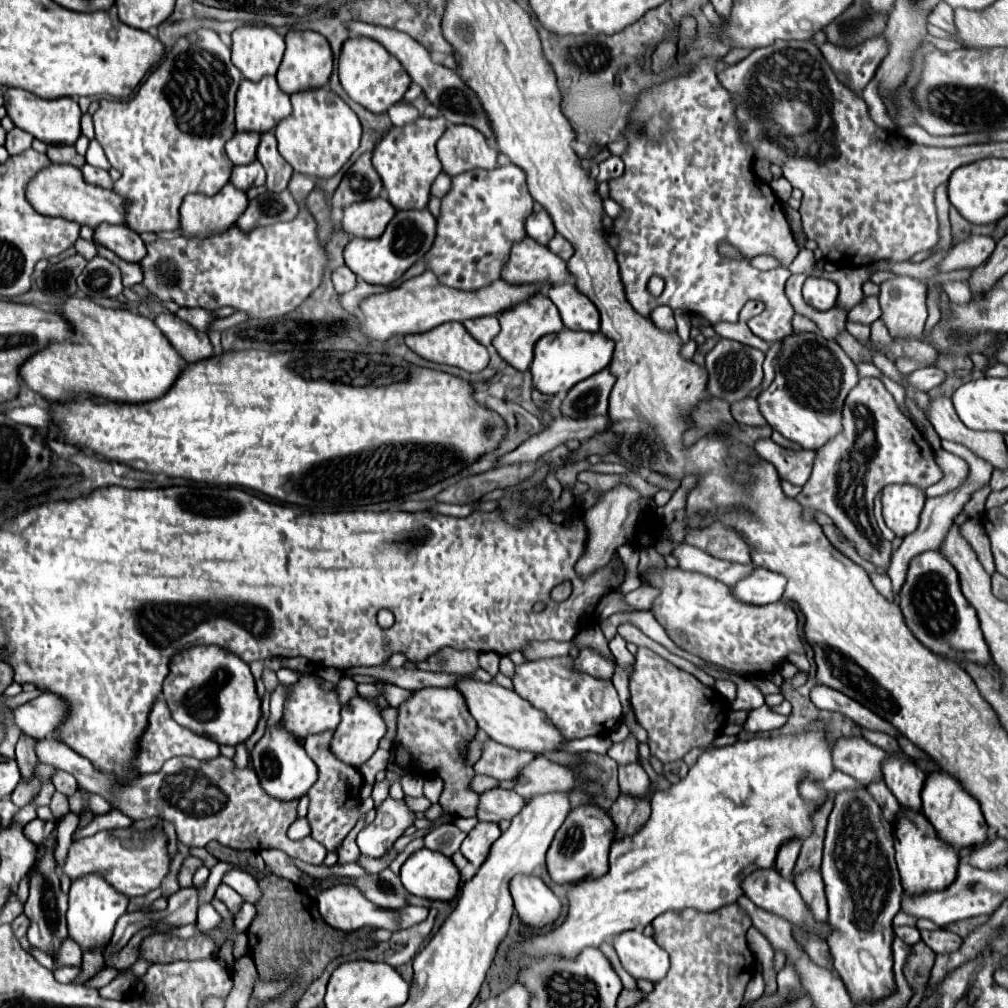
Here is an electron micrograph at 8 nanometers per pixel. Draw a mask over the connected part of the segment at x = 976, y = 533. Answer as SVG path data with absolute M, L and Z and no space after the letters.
M973 518L973 520L967 520L963 526L961 526L961 534L969 540L971 548L975 550L981 566L985 568L987 574L993 574L995 572L995 562L993 562L993 556L991 556L991 548L989 548L989 538L985 534L985 528L981 524L979 518Z

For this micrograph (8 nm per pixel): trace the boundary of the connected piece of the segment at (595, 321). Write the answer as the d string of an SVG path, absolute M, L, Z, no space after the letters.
M565 282L559 286L551 286L547 296L557 306L565 328L599 332L599 312L593 302L589 302L587 296L575 288L575 284Z

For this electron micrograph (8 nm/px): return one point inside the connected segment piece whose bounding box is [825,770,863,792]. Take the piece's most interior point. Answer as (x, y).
(837, 781)

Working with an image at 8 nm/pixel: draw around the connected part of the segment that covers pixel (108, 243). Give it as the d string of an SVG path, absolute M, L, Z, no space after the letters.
M101 224L95 230L93 240L99 242L101 246L109 248L111 252L115 252L125 262L139 262L147 254L145 244L139 238L139 234L123 224L119 224L119 226Z

